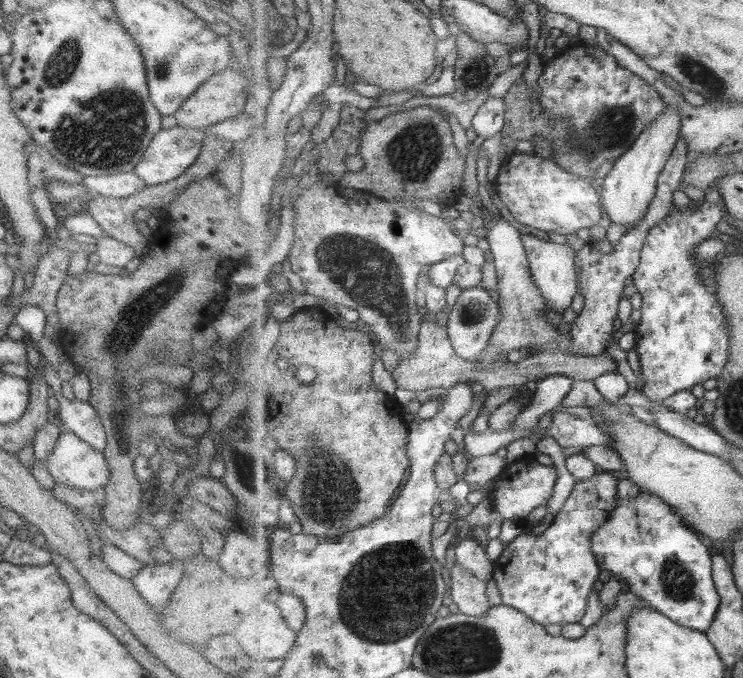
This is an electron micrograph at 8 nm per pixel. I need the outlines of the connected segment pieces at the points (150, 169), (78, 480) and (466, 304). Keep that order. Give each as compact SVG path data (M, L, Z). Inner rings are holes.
M178 125L170 129L160 129L150 141L134 172L144 180L147 186L160 185L178 178L186 168L190 168L196 162L202 150L204 137L203 129L184 128Z
M72 431L60 433L52 453L46 459L46 468L52 475L56 485L74 486L80 490L98 490L109 482L109 464L103 452L98 452L92 448L88 442L84 442L80 436L76 436Z
M483 286L464 290L451 310L448 325L449 336L458 354L464 360L478 363L492 341L500 320L502 320L501 306L492 298L490 291Z

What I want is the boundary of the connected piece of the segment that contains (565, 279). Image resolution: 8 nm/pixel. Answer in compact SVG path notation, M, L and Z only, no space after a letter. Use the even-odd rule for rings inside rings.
M524 234L522 238L529 255L536 284L540 286L542 294L548 298L552 309L561 315L566 314L570 310L574 298L578 296L580 278L578 278L576 258L579 246L572 246L570 243L559 244L551 240L546 241L530 234Z

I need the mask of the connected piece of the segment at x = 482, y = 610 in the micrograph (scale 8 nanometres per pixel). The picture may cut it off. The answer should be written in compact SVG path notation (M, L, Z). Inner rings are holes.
M459 561L451 572L451 593L459 610L468 616L486 616L493 608L488 595L489 582L476 576Z

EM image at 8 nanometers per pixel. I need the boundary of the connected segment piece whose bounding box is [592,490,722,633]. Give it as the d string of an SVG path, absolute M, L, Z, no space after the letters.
M644 490L636 500L619 499L618 508L592 541L602 570L622 579L628 590L650 601L656 611L705 633L712 628L722 606L714 578L713 550L663 498Z

